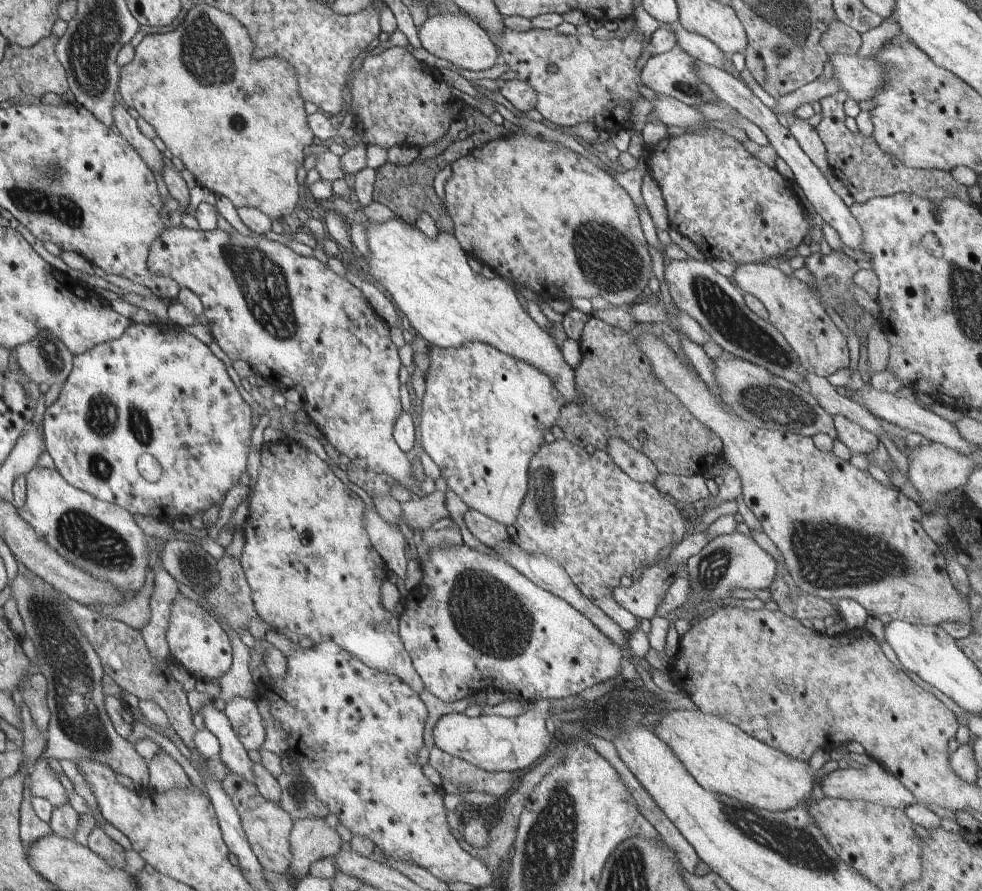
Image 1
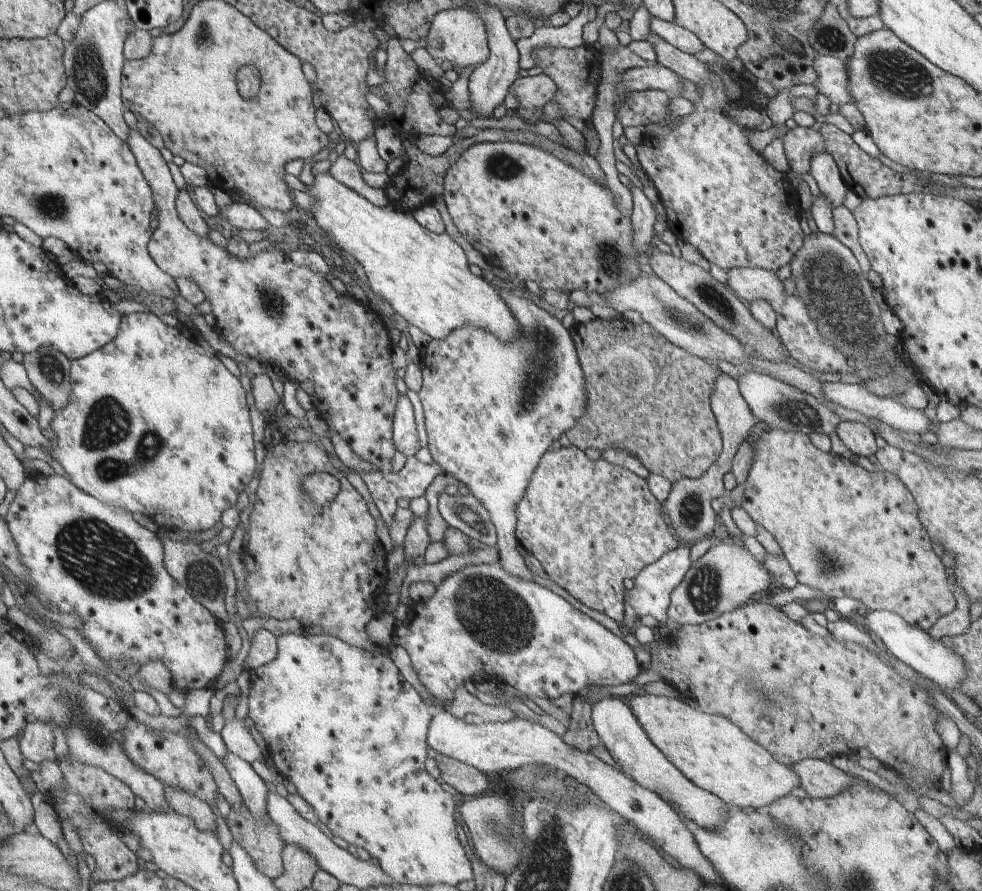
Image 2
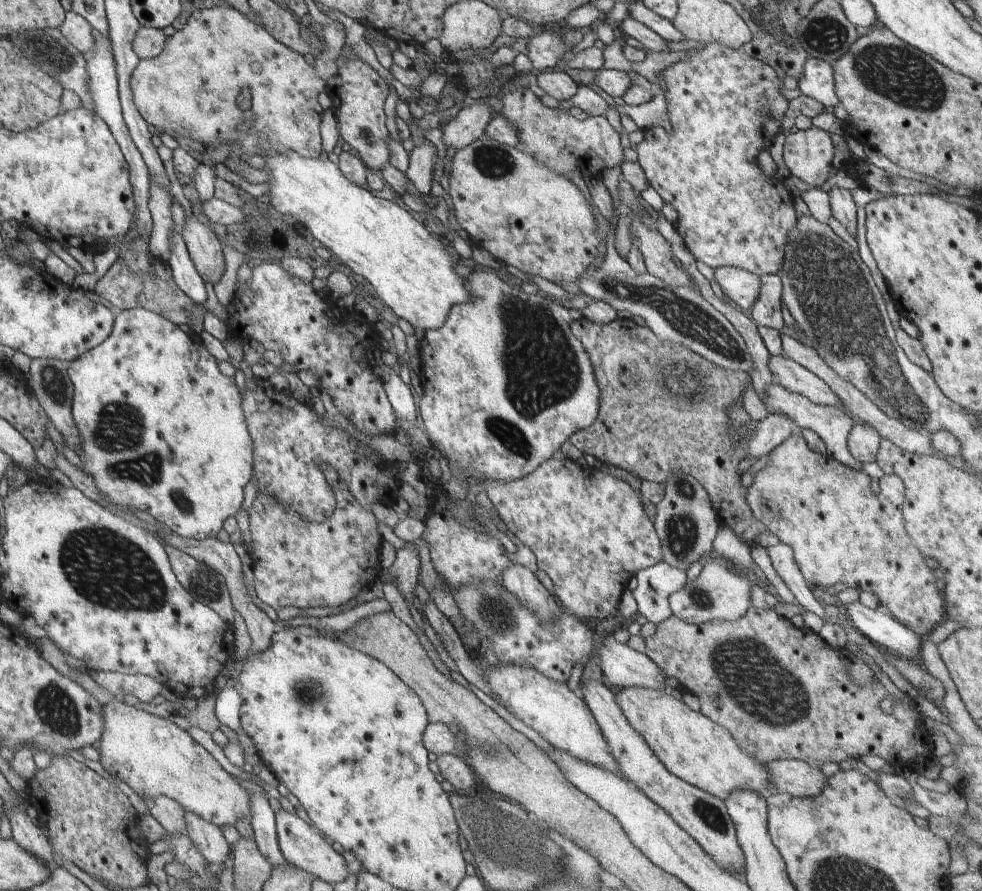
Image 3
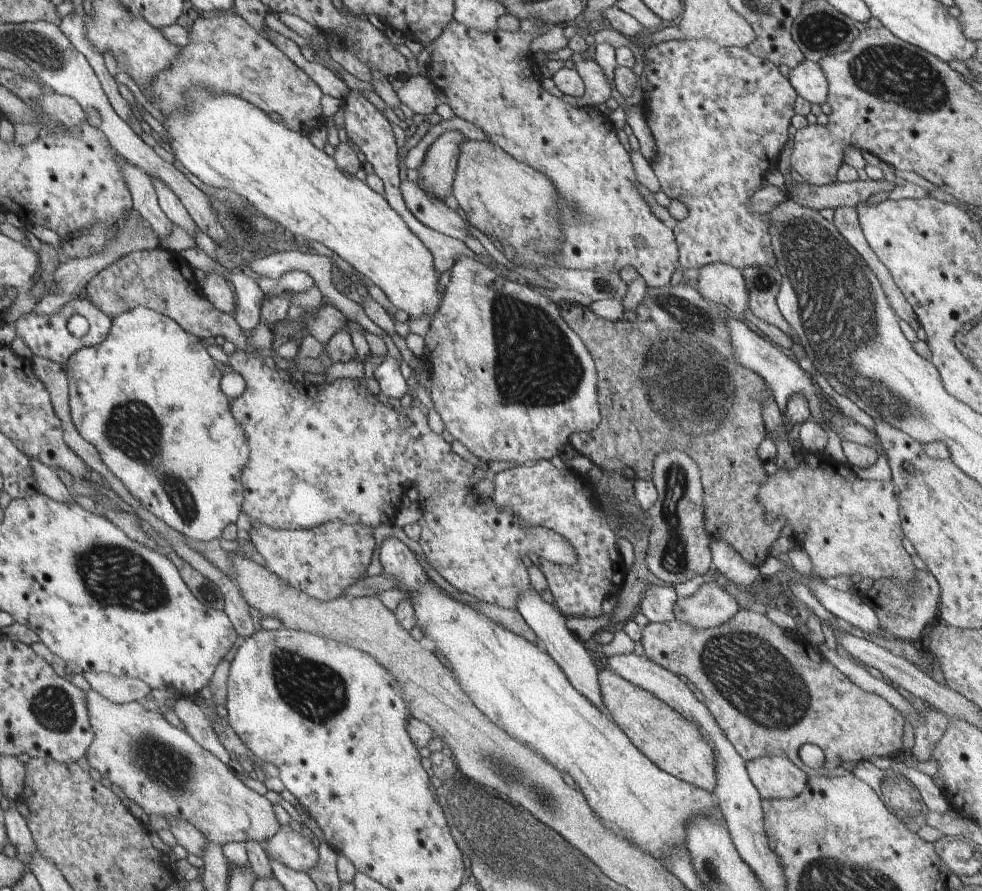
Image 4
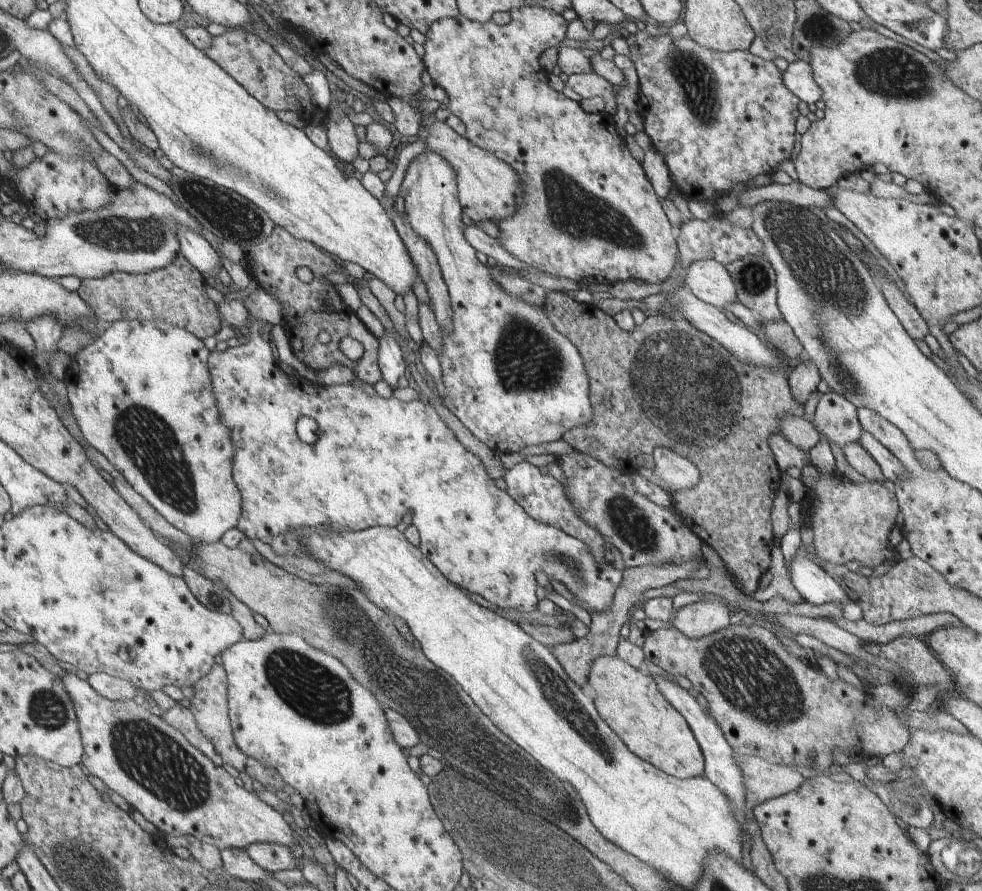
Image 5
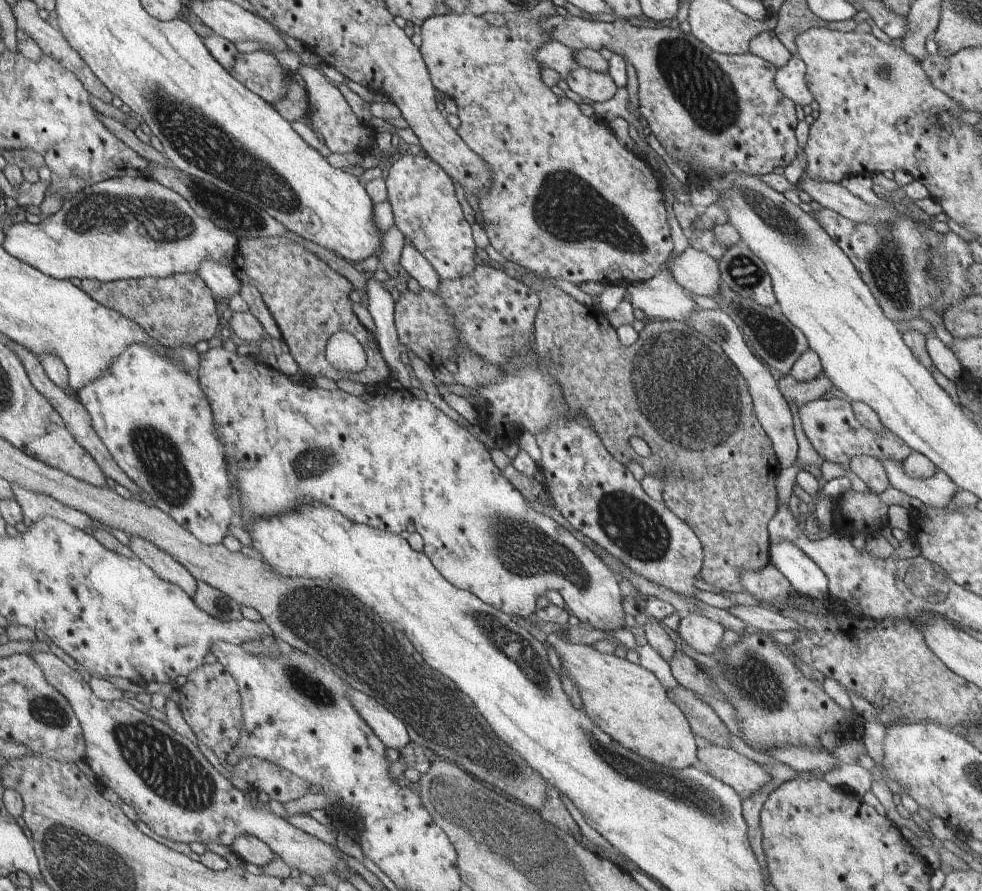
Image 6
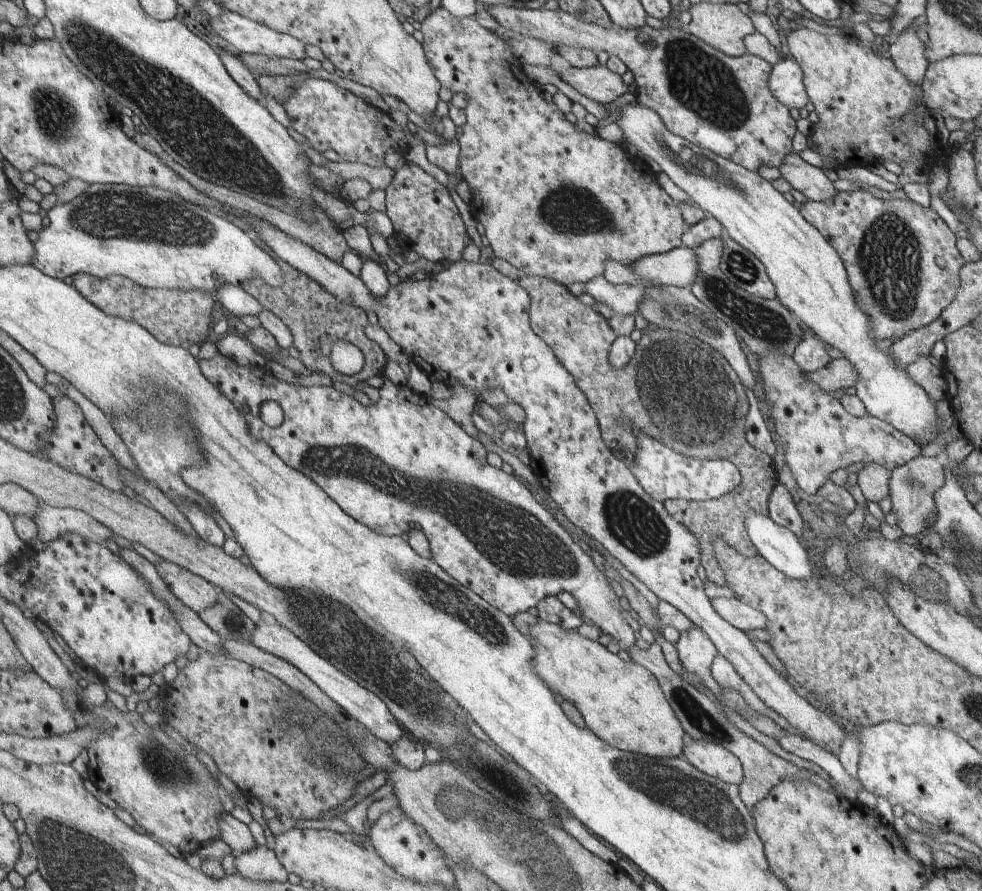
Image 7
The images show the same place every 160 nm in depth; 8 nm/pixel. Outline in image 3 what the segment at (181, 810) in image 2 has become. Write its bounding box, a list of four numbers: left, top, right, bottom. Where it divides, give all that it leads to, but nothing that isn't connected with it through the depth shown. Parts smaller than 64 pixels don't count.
[186,811,232,864]

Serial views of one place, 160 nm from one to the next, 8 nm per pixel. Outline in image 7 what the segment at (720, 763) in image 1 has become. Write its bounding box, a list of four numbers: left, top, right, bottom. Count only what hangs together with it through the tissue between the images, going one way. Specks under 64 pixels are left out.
[529,620,688,758]

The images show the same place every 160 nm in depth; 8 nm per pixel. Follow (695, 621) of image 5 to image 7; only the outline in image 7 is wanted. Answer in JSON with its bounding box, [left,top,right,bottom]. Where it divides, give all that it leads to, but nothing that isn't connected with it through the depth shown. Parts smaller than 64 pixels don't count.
[675,627,722,699]

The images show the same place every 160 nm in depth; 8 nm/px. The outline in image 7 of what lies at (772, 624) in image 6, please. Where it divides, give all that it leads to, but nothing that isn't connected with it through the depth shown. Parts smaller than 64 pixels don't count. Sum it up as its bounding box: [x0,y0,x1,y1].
[711,598,768,633]

